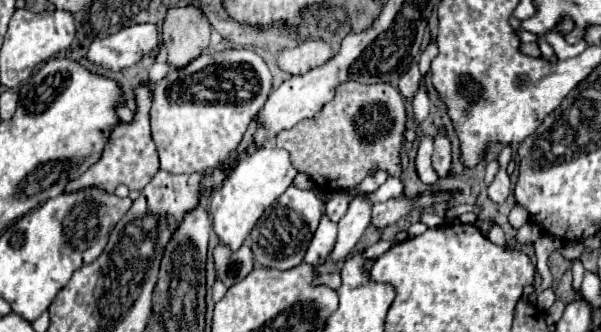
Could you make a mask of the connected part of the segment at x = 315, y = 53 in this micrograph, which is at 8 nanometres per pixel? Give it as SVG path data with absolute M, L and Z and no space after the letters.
M304 40L294 48L280 50L276 60L284 72L300 76L300 74L324 64L324 60L328 60L332 56L334 56L334 52L324 40Z

